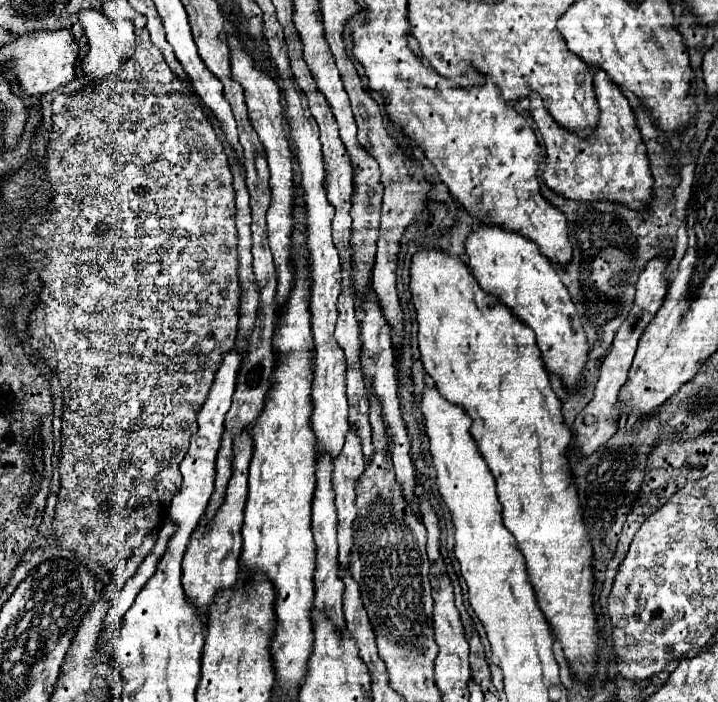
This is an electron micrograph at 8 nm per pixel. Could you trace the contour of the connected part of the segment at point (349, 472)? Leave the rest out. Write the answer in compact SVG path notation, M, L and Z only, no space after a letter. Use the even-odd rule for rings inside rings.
M350 428L340 454L334 458L334 472L332 472L332 486L336 492L336 510L338 510L338 560L344 568L348 568L350 562L352 522L356 518L354 488L364 468L366 460L362 454L360 436Z

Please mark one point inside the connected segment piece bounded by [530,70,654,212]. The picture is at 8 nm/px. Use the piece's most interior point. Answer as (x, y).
(612, 166)

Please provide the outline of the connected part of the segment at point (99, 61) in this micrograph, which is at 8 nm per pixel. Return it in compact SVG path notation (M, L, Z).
M84 10L80 16L80 24L84 26L84 32L88 36L88 44L90 44L90 52L88 56L84 58L84 64L82 64L82 70L88 78L88 84L90 86L96 86L100 84L102 80L110 78L112 74L116 74L128 60L130 56L134 54L134 30L114 30L114 24L110 22L110 18L102 12L94 12L94 10Z

